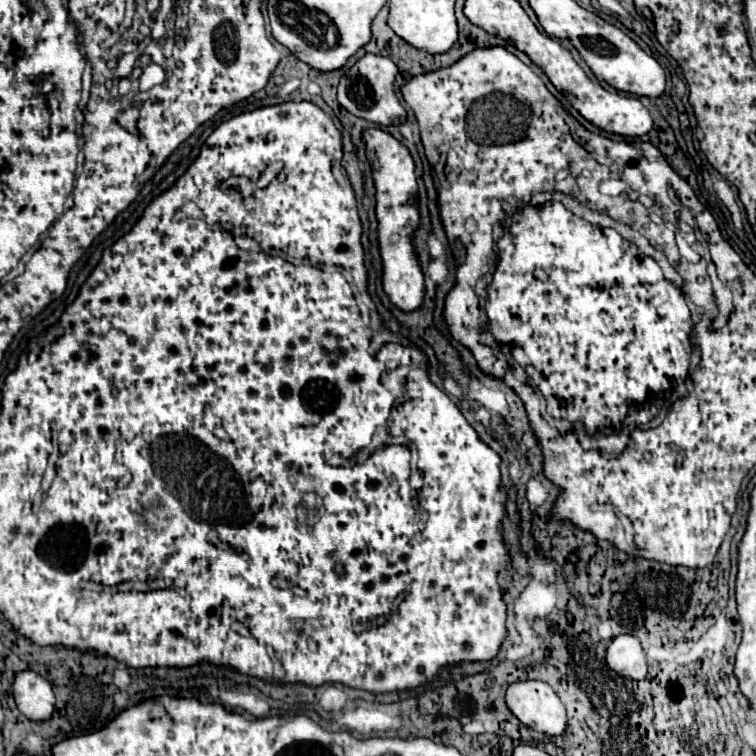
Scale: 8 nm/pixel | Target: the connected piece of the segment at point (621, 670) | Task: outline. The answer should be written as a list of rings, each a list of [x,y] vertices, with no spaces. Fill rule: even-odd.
[[[634,635],[614,637],[606,651],[606,663],[620,677],[626,677],[626,679],[646,677],[646,659],[644,659],[640,641]]]

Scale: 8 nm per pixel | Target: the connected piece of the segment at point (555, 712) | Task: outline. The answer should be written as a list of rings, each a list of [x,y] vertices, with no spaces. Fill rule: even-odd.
[[[516,681],[506,689],[508,709],[534,731],[562,735],[566,729],[566,711],[554,689],[544,681]]]

